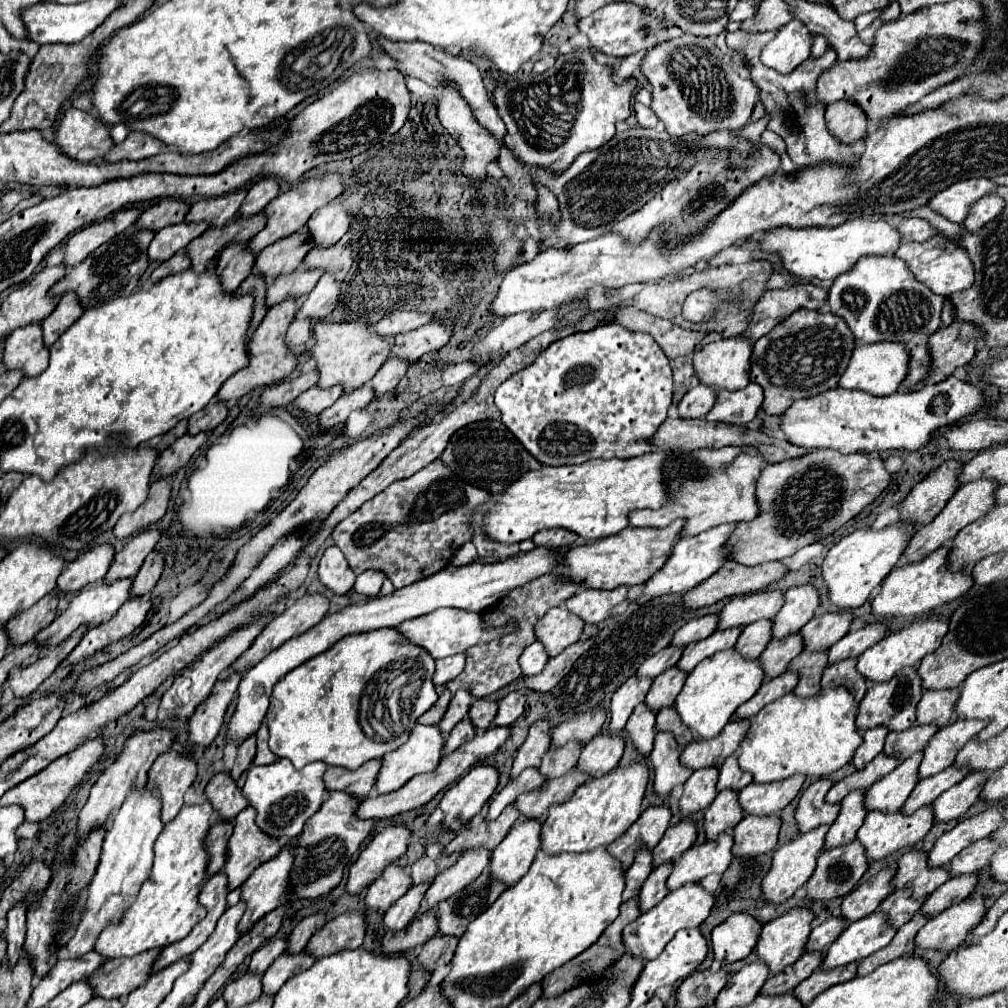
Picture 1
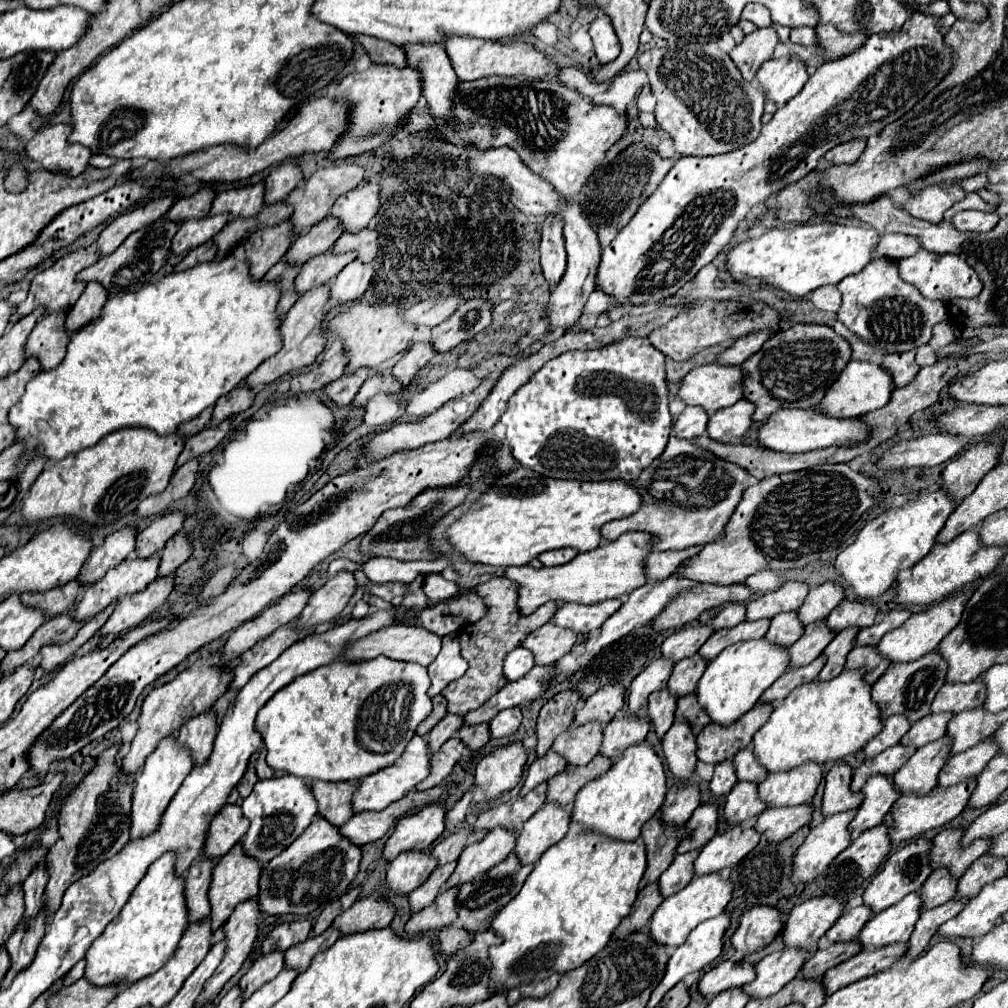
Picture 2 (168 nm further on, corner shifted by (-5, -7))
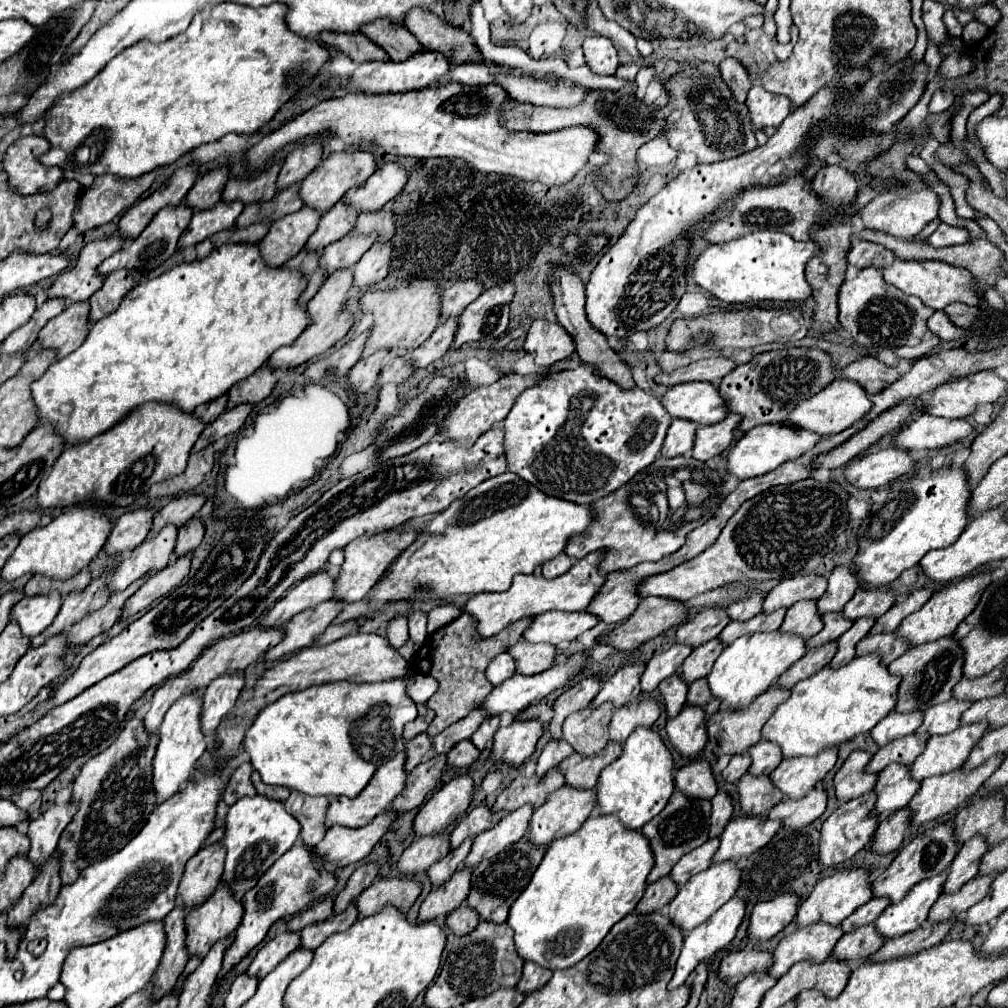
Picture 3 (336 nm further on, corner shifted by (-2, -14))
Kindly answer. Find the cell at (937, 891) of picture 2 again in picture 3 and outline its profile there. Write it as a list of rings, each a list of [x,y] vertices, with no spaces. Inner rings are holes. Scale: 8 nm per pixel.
[[[971,840],[969,844],[965,844],[965,848],[961,848],[961,852],[955,856],[955,860],[951,862],[951,866],[947,870],[943,894],[959,892],[965,882],[975,878],[977,868],[979,868],[979,860],[985,852],[987,852],[985,840]]]

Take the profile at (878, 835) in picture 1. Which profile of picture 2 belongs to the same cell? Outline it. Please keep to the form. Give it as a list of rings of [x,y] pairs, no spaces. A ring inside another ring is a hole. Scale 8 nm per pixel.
[[[968,777],[968,781],[960,781],[960,785],[952,785],[948,789],[940,789],[934,787],[930,793],[904,793],[890,809],[890,813],[886,815],[884,823],[888,825],[888,833],[890,839],[894,843],[898,841],[906,841],[912,837],[918,837],[922,833],[926,833],[928,829],[934,827],[942,827],[946,821],[952,821],[968,803],[968,797],[972,795],[972,789],[976,787],[976,777]]]

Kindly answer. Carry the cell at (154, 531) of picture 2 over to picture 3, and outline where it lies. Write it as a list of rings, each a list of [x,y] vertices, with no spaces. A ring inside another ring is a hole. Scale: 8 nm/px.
[[[185,494],[185,496],[177,496],[173,498],[167,506],[163,506],[155,518],[153,518],[153,528],[147,536],[147,540],[153,540],[153,536],[157,536],[161,532],[161,528],[165,528],[167,524],[173,524],[177,528],[181,528],[185,522],[189,522],[205,504],[205,498],[199,494]]]

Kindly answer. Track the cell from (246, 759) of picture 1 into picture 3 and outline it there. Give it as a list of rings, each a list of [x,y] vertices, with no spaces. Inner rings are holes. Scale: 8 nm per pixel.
[[[243,762],[237,770],[233,770],[231,780],[227,782],[225,792],[223,792],[223,800],[229,806],[245,796],[255,796],[255,786],[251,784],[251,772],[253,772],[251,762]]]

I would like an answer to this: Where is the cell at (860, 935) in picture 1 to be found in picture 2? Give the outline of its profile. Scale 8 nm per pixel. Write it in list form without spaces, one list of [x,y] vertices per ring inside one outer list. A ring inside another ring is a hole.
[[[910,893],[890,909],[876,913],[862,929],[858,941],[864,947],[884,947],[892,943],[904,943],[910,939],[918,917],[920,905],[916,909],[916,893]]]

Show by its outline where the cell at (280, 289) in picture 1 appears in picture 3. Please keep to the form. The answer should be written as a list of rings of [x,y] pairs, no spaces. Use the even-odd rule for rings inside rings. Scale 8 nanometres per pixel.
[[[347,234],[345,238],[329,244],[319,258],[319,266],[325,268],[329,274],[341,268],[353,266],[363,252],[367,252],[375,242],[375,236],[353,236]]]

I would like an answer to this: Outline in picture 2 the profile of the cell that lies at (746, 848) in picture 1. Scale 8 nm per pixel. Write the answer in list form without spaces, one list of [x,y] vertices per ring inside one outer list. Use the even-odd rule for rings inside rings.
[[[794,805],[794,807],[768,807],[758,815],[756,831],[770,843],[780,843],[790,837],[812,819],[812,805]]]

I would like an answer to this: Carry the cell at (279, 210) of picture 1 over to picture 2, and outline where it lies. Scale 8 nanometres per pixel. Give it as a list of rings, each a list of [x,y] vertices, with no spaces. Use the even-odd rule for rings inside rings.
[[[350,163],[332,165],[332,167],[322,167],[322,169],[318,169],[316,173],[312,173],[302,185],[296,187],[296,189],[288,195],[288,199],[286,199],[286,201],[294,207],[294,213],[292,213],[290,221],[292,221],[292,225],[294,225],[296,235],[306,233],[312,225],[316,225],[318,221],[322,221],[322,219],[330,213],[336,197],[340,197],[340,193],[346,193],[346,191],[354,189],[354,187],[360,185],[362,181],[364,181],[364,169],[362,169],[360,165],[350,165]]]

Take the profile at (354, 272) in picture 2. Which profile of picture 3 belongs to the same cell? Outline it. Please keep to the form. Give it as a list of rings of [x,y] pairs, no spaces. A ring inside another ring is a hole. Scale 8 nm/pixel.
[[[375,242],[353,266],[353,286],[367,290],[375,282],[383,280],[389,272],[391,252],[393,252],[391,242]]]

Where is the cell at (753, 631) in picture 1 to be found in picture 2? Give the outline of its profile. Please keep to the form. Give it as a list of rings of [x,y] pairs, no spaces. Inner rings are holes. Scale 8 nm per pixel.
[[[786,611],[772,619],[772,625],[766,633],[766,639],[790,647],[804,633],[804,623],[798,617],[798,611]]]

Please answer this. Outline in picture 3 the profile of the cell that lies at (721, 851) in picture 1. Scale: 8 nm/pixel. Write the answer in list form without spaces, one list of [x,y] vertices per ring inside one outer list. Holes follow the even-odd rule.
[[[741,816],[737,820],[731,820],[719,836],[721,846],[711,862],[721,864],[727,860],[751,856],[763,848],[779,828],[781,824],[777,820],[767,820],[765,816]]]

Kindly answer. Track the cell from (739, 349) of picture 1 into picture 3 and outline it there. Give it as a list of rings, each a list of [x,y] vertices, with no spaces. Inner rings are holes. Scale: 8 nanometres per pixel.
[[[683,382],[667,390],[665,410],[673,418],[687,418],[697,424],[717,424],[727,416],[727,404],[711,382]]]

